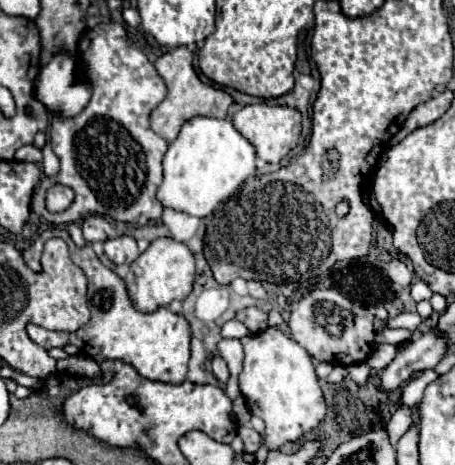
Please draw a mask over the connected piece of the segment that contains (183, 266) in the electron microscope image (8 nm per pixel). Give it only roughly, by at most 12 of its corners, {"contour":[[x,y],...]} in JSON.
{"contour":[[157,238],[129,266],[125,286],[139,312],[185,300],[191,250]]}

